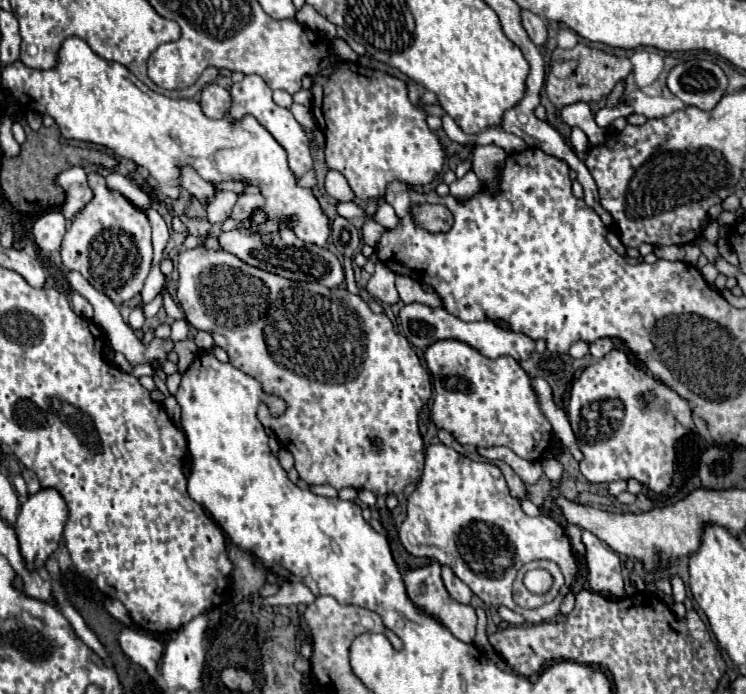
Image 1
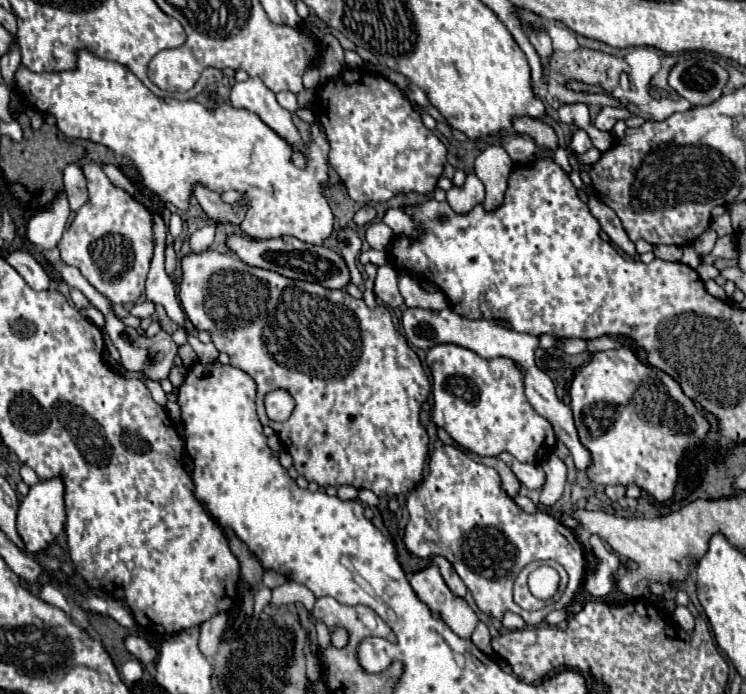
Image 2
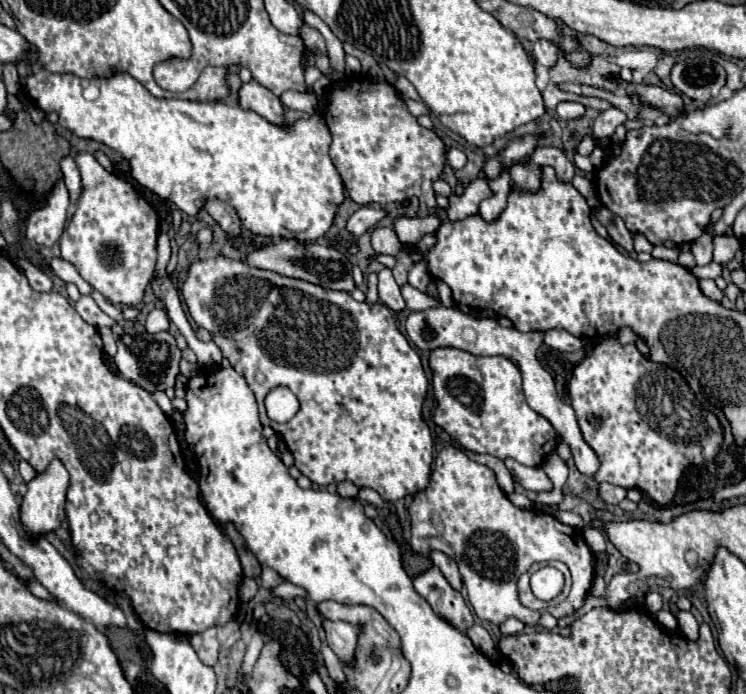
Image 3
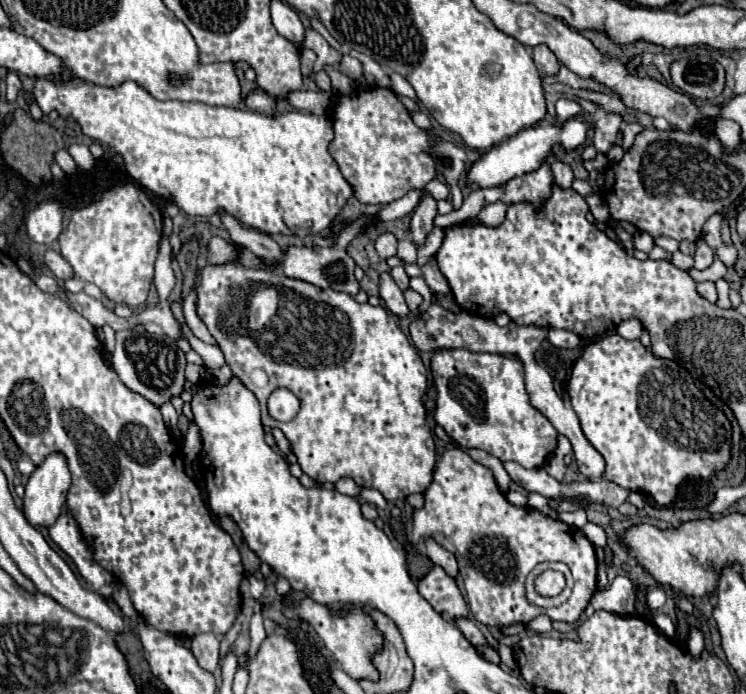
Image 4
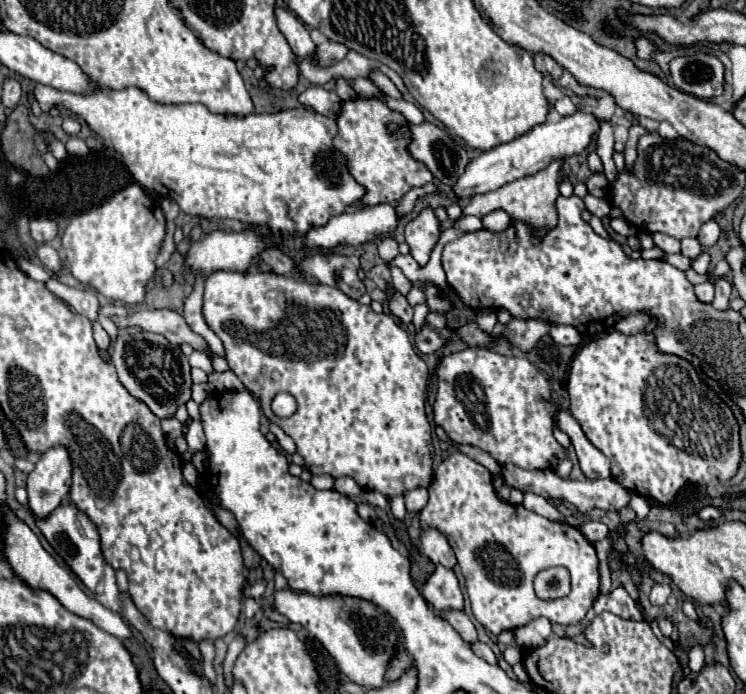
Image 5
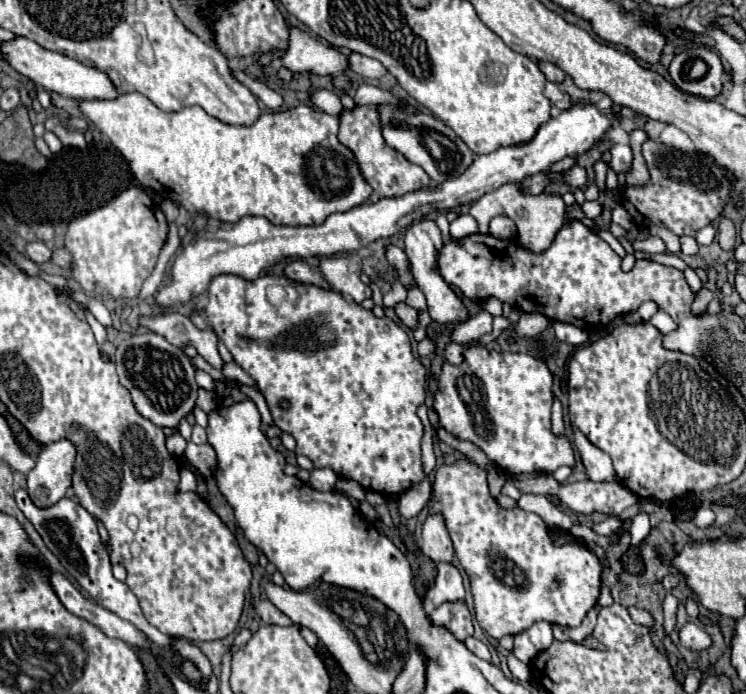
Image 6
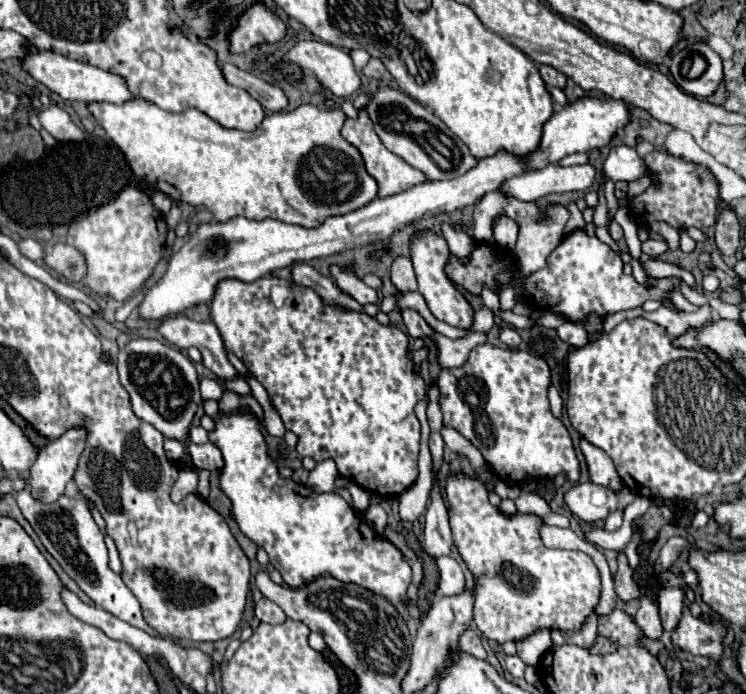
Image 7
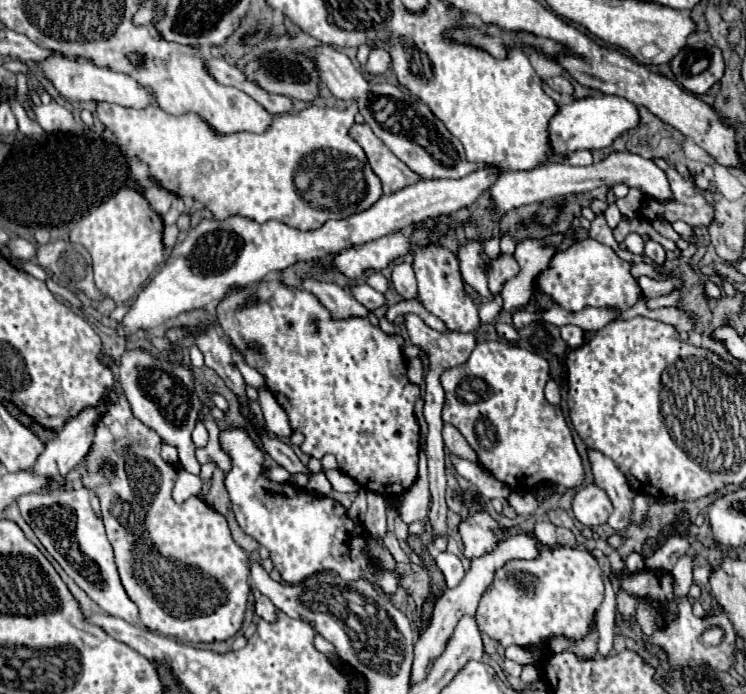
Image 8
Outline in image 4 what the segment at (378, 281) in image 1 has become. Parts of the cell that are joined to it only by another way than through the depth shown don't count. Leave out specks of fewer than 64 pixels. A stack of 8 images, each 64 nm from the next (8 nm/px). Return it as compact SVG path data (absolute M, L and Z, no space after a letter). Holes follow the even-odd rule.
M384 272L380 274L380 284L378 284L378 290L380 290L380 298L384 300L386 308L396 314L396 316L408 316L408 306L404 302L404 296L402 296L402 290L396 286L394 278L390 276L390 272Z

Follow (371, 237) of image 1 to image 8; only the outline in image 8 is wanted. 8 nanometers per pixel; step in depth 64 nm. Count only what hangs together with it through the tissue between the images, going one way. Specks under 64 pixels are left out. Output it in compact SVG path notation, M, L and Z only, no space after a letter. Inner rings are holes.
M408 262L396 264L392 270L392 284L402 298L418 298L416 276L414 276L412 264L408 264Z

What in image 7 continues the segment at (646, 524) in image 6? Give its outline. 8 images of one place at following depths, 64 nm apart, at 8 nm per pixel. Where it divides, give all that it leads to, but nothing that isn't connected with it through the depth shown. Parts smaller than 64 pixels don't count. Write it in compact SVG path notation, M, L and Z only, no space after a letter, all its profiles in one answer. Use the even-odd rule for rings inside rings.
M640 529L634 530L630 542L624 549L624 552L628 559L628 563L633 570L638 568L640 564L640 558L637 552L637 548L640 544L640 538L641 538L641 530Z

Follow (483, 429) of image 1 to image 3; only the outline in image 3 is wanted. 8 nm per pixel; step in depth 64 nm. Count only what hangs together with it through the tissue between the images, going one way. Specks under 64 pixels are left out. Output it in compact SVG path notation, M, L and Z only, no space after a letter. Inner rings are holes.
M436 348L430 352L428 362L432 368L432 390L438 402L434 424L444 428L462 448L500 460L510 456L526 466L540 466L556 450L556 432L544 416L526 404L520 370L510 358L484 358L458 348Z

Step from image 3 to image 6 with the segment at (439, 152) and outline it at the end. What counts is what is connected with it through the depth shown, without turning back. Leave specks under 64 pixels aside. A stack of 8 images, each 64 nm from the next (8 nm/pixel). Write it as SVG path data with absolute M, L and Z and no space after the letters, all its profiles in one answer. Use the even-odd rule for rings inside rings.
M354 106L352 110L344 108L340 114L340 132L338 140L354 154L362 178L372 186L370 202L378 202L382 198L400 198L414 190L424 190L430 184L430 176L418 164L412 164L404 154L390 148L382 136L380 112L378 106ZM422 218L422 220L414 222L412 226L406 228L404 242L406 242L404 252L406 252L408 260L412 262L412 276L414 276L416 284L420 286L420 290L424 292L426 300L428 300L428 312L430 312L432 320L436 320L440 324L442 322L464 322L464 320L468 320L466 308L462 306L460 298L452 292L452 288L444 282L444 278L436 270L436 256L438 256L442 244L444 244L436 222L430 220L430 218Z

